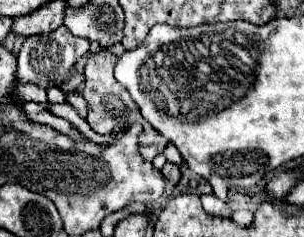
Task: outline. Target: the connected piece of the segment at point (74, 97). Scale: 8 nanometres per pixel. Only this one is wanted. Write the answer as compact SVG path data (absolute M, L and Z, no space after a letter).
M75 89L75 91L69 91L69 93L65 93L65 101L69 103L69 105L73 105L77 111L79 111L79 115L81 117L85 117L87 115L87 105L85 105L85 99L83 99L83 95Z

